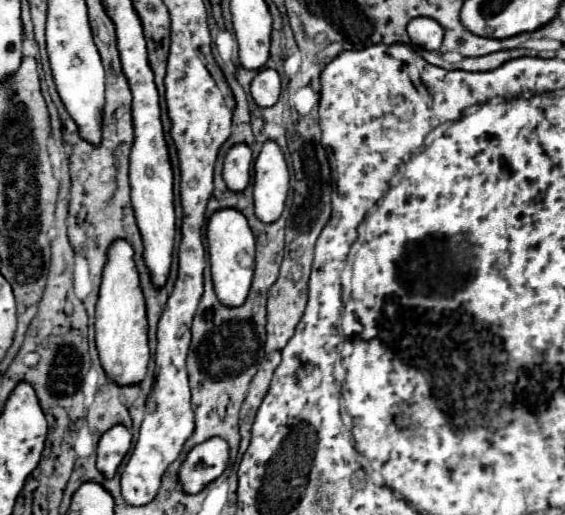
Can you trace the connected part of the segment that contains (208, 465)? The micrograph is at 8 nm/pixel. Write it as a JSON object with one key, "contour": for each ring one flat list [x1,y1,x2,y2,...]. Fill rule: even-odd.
{"contour":[[212,437,206,439,204,443,194,445,178,471,182,493,196,495,208,483,220,477,228,463,228,455,230,455,228,443,220,437]]}

